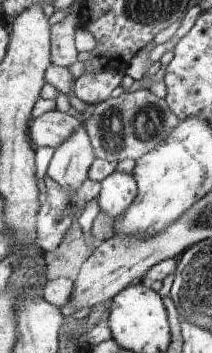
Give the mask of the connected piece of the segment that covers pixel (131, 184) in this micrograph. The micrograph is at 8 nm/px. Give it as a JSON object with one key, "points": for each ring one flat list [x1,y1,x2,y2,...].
{"points":[[116,171,102,182,102,191,98,197,100,210,115,220,120,219,137,200,138,193,137,178,132,173]]}

